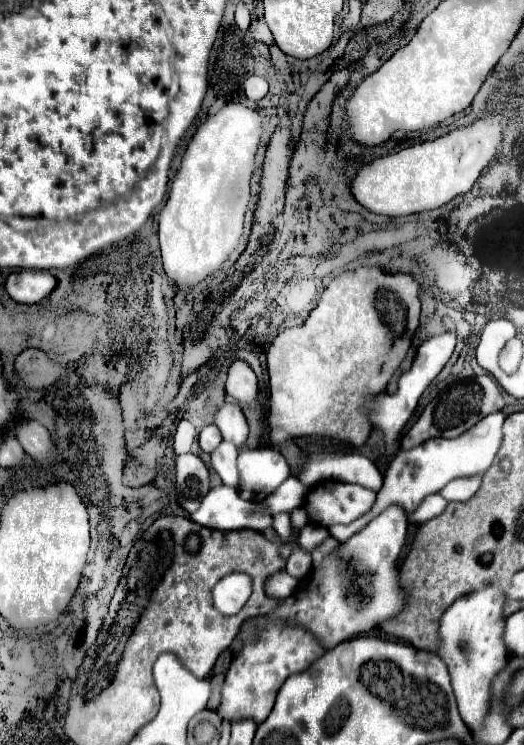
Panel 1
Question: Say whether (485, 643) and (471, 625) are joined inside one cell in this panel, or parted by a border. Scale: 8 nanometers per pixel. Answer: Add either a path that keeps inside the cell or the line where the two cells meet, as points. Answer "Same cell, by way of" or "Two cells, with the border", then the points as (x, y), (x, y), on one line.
Same cell, by way of (484, 644)

